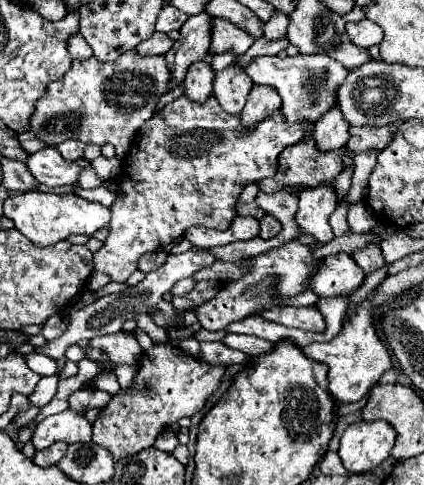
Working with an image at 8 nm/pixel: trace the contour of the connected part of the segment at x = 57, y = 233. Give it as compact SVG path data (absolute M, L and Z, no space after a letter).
M29 191L19 193L13 197L7 197L3 203L5 217L13 219L15 229L21 231L33 245L45 247L55 245L69 235L87 235L91 237L97 229L103 229L111 221L111 209L103 207L101 203L87 201L75 193L57 195L57 193L41 193L41 191Z

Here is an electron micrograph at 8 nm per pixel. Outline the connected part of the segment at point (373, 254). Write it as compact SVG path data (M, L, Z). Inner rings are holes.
M377 245L367 247L367 249L363 249L363 251L357 251L357 253L353 253L351 257L355 259L355 263L357 263L367 275L373 273L373 271L377 271L377 269L381 269L381 267L385 265L383 255L381 255L381 249L379 249Z

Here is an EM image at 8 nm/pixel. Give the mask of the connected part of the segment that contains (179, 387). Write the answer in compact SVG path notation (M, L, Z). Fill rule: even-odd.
M169 343L153 345L139 361L131 391L113 395L111 403L103 409L103 415L93 423L93 441L109 449L115 461L151 447L167 425L181 417L191 417L205 405L209 395L217 389L223 371L225 367L209 367Z

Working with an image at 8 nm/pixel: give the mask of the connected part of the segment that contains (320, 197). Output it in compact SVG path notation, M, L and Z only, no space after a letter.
M331 185L303 189L299 193L299 209L295 215L301 235L313 235L317 245L327 245L335 235L329 227L329 217L337 209L335 191Z

